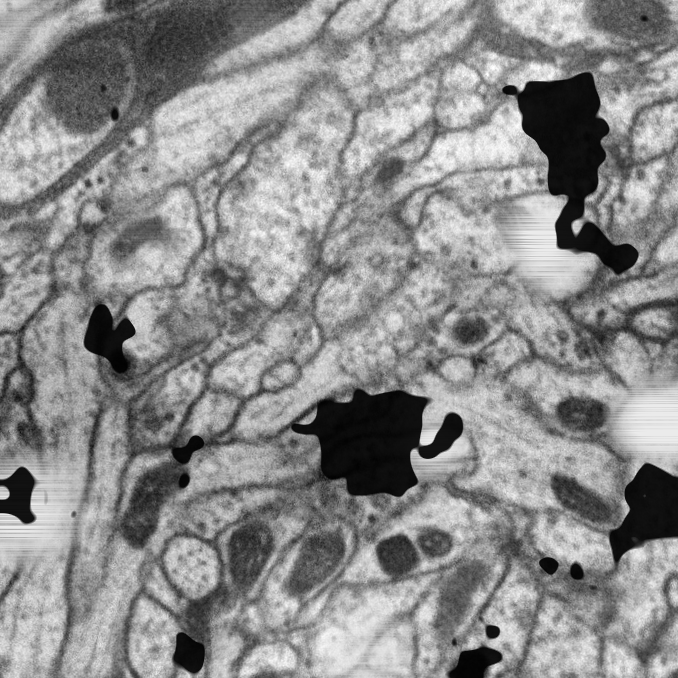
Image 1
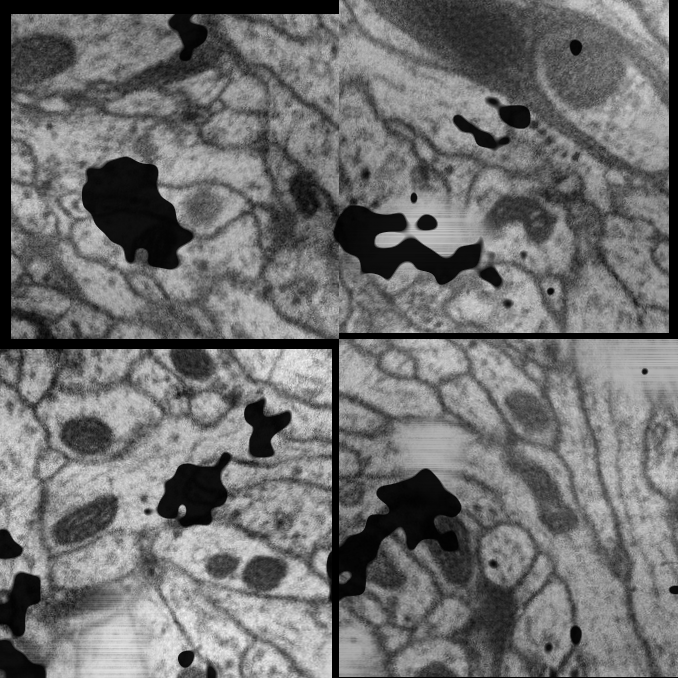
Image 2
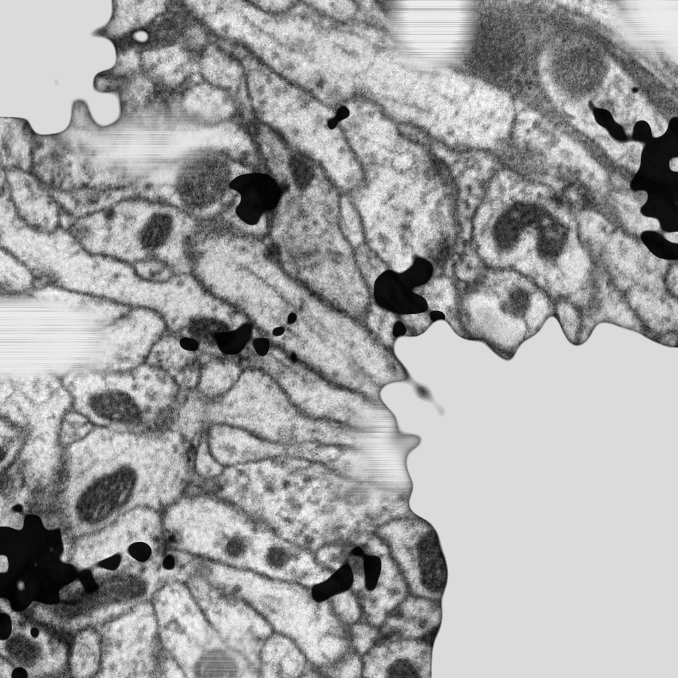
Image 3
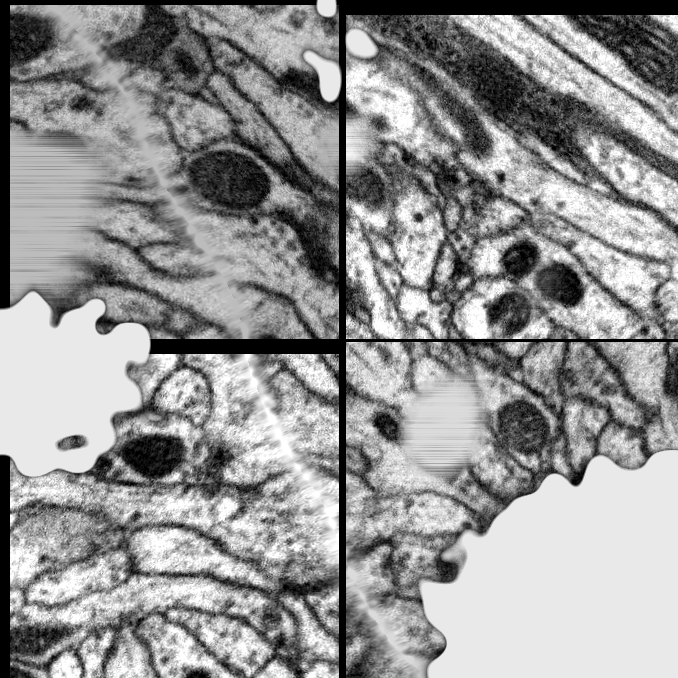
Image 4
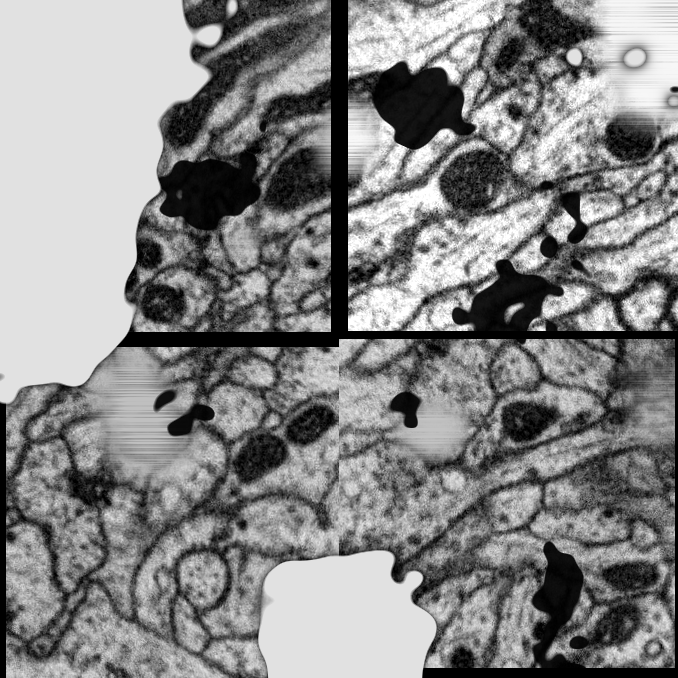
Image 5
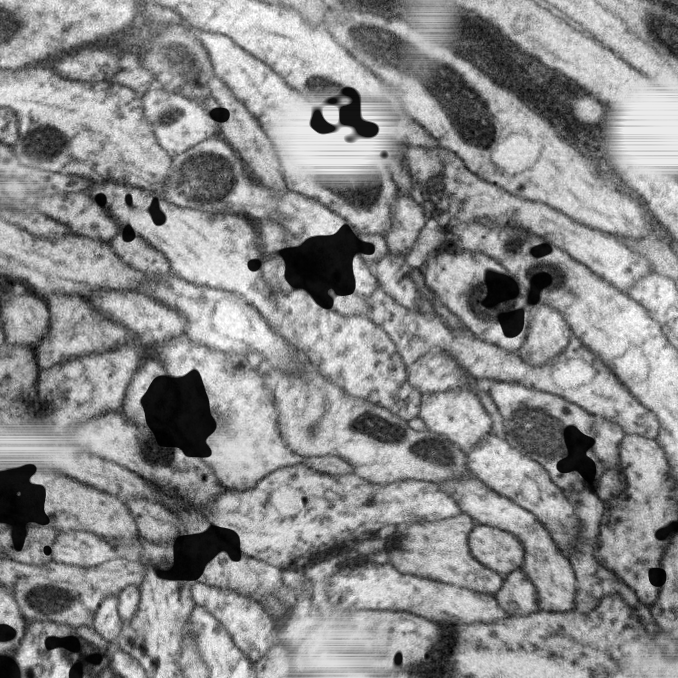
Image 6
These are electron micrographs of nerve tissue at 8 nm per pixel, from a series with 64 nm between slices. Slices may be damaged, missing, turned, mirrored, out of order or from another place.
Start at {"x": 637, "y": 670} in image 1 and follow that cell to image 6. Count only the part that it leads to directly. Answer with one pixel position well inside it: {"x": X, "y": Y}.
{"x": 107, "y": 623}

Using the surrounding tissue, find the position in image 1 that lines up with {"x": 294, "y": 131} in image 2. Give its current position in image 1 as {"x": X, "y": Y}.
{"x": 408, "y": 118}

